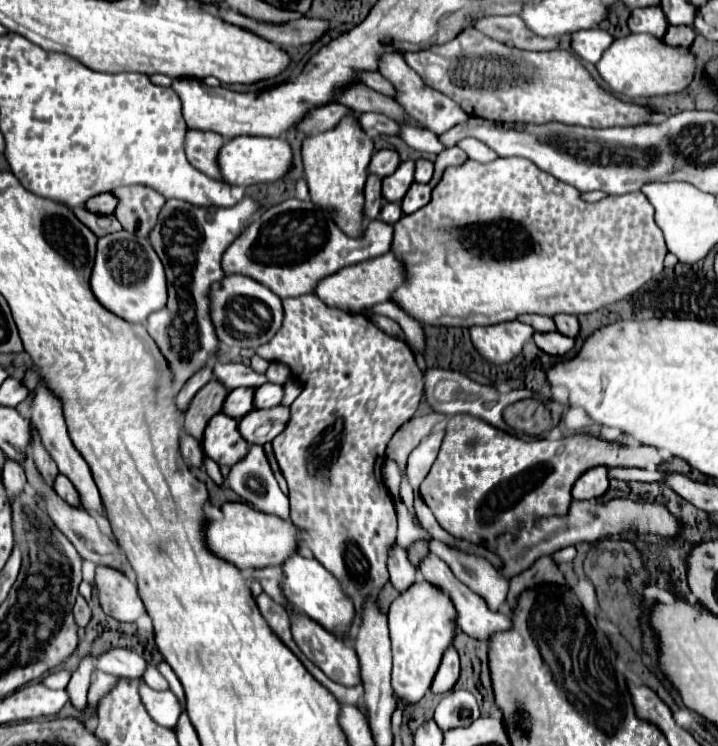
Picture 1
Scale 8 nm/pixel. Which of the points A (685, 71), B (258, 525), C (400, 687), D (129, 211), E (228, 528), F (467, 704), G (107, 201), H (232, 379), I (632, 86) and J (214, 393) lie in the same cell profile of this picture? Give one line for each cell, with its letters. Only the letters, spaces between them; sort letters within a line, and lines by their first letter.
A I
B E
C
D
F
G
H
J

